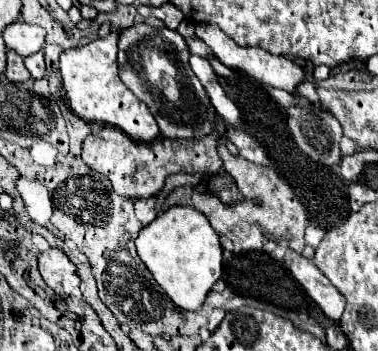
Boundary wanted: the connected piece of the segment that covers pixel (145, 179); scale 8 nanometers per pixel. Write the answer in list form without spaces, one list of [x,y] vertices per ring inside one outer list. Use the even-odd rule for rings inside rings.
[[[223,122],[215,124],[215,134],[195,140],[171,140],[171,138],[157,138],[157,142],[145,144],[129,138],[125,132],[117,128],[105,126],[99,134],[91,134],[83,142],[83,162],[93,168],[95,172],[105,174],[115,192],[119,196],[127,196],[131,200],[137,198],[153,198],[163,190],[167,176],[177,172],[211,172],[215,174],[221,168],[221,158],[217,154],[217,140],[223,132]]]

